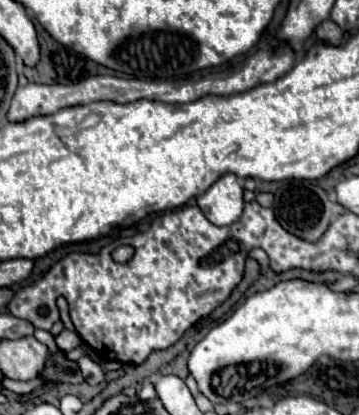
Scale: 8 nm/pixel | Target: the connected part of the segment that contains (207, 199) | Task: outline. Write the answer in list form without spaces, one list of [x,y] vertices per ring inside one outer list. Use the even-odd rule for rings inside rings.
[[[223,174],[205,194],[197,198],[197,206],[215,226],[233,224],[243,212],[243,188],[235,174]]]

